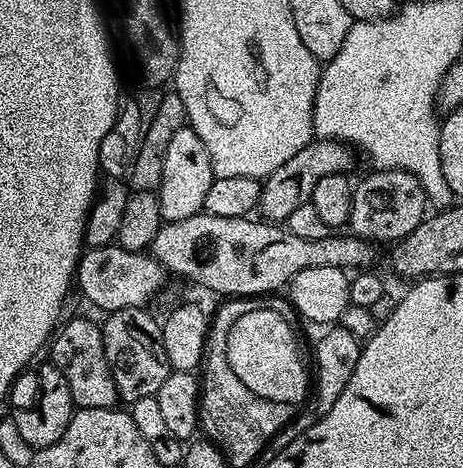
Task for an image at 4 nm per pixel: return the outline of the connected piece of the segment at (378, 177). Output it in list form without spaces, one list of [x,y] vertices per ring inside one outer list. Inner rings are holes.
[[[375,168],[372,174],[354,183],[353,212],[349,223],[350,233],[356,238],[378,244],[394,244],[400,238],[409,236],[423,222],[429,210],[427,193],[423,191],[421,180],[413,172],[398,168]]]

